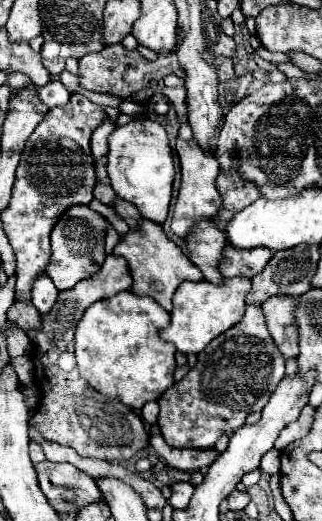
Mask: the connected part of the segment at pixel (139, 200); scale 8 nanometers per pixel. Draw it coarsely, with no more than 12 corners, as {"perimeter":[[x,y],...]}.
{"perimeter":[[134,119],[110,135],[116,195],[166,221],[174,161],[166,131]]}

